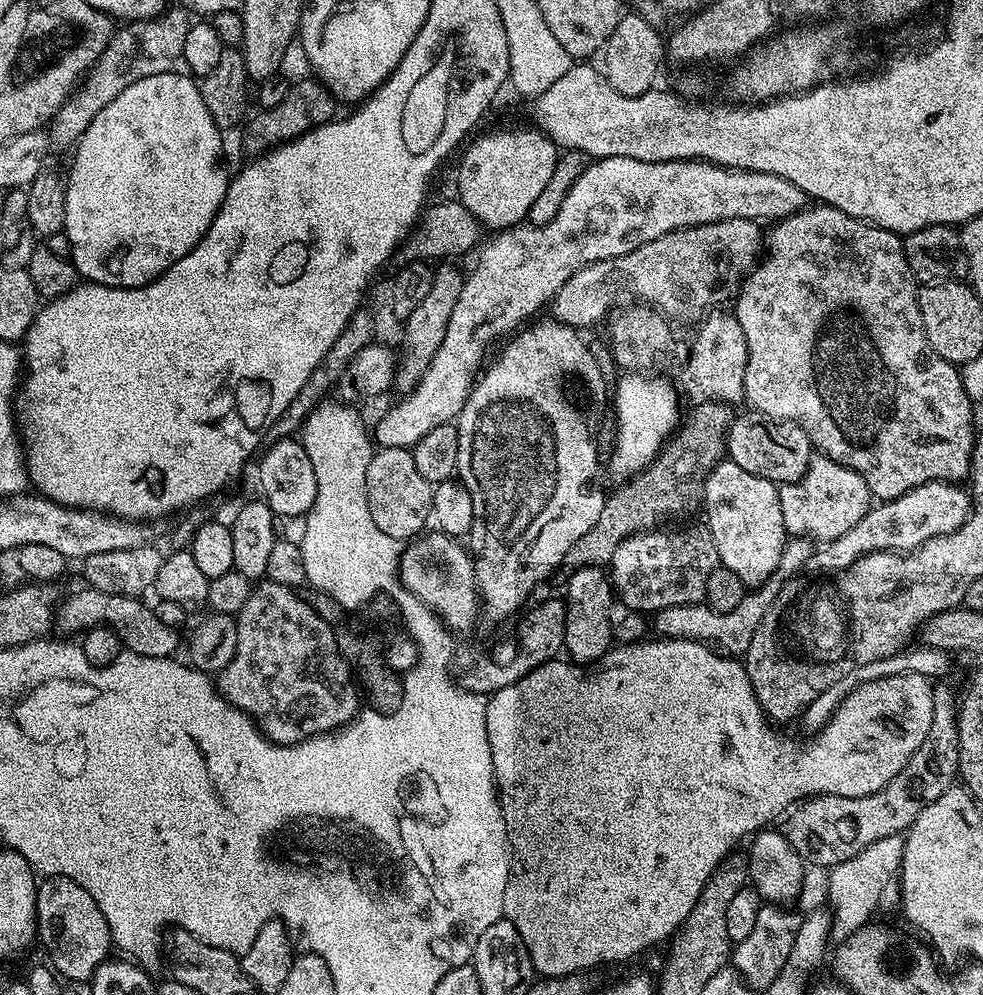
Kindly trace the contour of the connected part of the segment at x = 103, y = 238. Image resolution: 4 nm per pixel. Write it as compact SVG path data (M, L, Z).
M180 70L153 74L134 82L118 94L114 102L107 104L96 115L94 122L90 122L90 126L81 134L75 145L76 157L72 160L72 169L67 169L66 172L68 189L66 190L66 222L63 232L67 234L72 247L70 262L85 281L104 284L108 288L141 288L142 285L156 280L170 266L174 266L174 262L186 258L186 254L190 254L190 250L198 246L206 230L210 230L228 193L230 172L224 169L224 160L220 157L220 151L224 148L220 136L222 136L222 130L214 122L214 118L210 118L210 110L206 110L206 102L200 93L200 84L191 75Z

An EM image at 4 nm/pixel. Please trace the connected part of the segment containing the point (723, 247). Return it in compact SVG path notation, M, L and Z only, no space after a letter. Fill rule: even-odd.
M730 218L713 224L699 224L693 228L679 228L663 235L662 238L646 242L628 254L619 255L618 258L587 264L563 284L562 290L556 292L550 305L551 315L553 319L560 320L577 330L585 330L584 328L598 323L601 319L602 322L609 315L607 299L615 291L622 290L646 300L667 317L672 318L674 315L682 318L688 312L686 308L688 291L694 294L700 292L710 300L715 298L720 288L724 292L732 292L731 294L739 293L744 277L756 267L766 244L765 229L760 228L763 228L761 221L750 218Z

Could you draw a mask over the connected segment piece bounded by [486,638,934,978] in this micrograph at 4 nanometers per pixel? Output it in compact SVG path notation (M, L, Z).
M651 638L652 640L636 640L633 644L620 644L609 648L608 653L601 660L597 660L591 666L581 666L573 664L564 658L557 658L548 661L548 663L530 670L530 674L523 676L518 682L506 686L502 690L491 693L487 697L488 709L486 710L486 738L490 742L490 758L492 759L492 769L496 779L496 795L500 798L500 807L504 810L504 821L506 822L506 834L508 835L508 846L510 849L510 871L508 874L508 885L504 895L504 912L503 919L509 920L517 927L521 935L522 942L525 943L526 950L532 959L535 971L541 977L551 978L553 976L575 976L583 973L583 968L596 968L599 964L616 964L619 960L628 960L631 956L636 956L639 952L644 952L647 948L652 948L655 944L667 941L676 935L684 919L694 910L706 882L716 873L717 868L725 863L728 851L739 842L740 839L751 837L753 834L767 829L772 819L783 817L797 802L805 798L811 798L818 795L825 796L845 796L846 798L862 798L868 794L874 794L886 786L886 778L894 778L898 770L894 766L906 766L910 754L922 746L922 738L926 738L926 730L930 730L930 718L934 710L932 701L933 685L929 677L919 676L918 674L894 674L892 678L878 678L872 682L859 684L852 693L845 696L836 707L836 713L827 720L822 728L815 733L816 736L809 744L800 745L796 740L787 740L784 736L779 736L775 732L767 716L765 716L758 698L754 694L754 686L750 686L750 678L746 674L743 663L739 659L733 658L728 654L721 654L713 650L709 645L700 644L697 640L683 640L682 638Z

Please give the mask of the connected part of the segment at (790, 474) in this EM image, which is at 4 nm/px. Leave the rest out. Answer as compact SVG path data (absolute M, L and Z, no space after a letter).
M745 410L732 421L728 431L727 459L732 460L749 474L758 474L777 486L798 482L806 474L808 463L812 460L814 449L810 438L797 424L788 420L775 420L763 416L761 412Z

